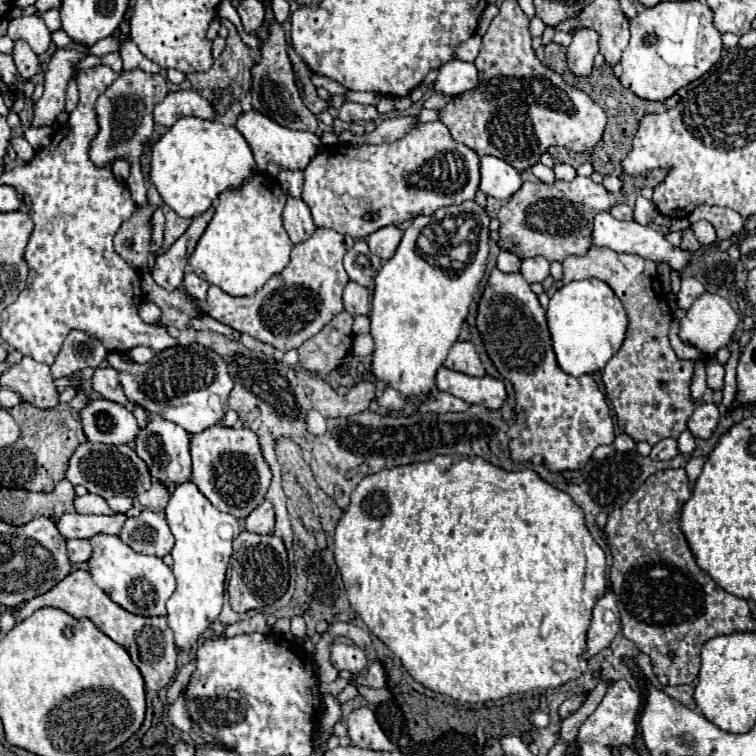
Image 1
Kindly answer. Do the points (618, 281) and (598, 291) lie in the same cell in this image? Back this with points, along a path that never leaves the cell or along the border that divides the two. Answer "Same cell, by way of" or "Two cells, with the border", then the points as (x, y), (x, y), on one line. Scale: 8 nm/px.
Two cells, with the border (560, 285), (590, 278), (598, 278), (598, 280), (606, 282), (626, 309), (629, 324), (625, 339)

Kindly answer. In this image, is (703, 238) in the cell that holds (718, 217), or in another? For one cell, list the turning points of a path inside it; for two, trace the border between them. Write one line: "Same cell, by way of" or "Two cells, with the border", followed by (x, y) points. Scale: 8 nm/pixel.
Two cells, with the border (691, 225), (703, 219), (708, 220), (716, 229), (717, 239)

